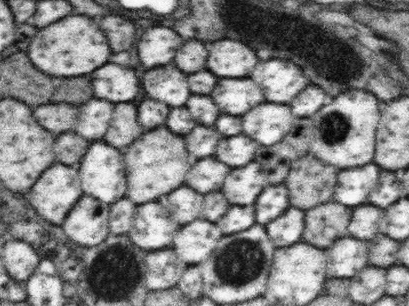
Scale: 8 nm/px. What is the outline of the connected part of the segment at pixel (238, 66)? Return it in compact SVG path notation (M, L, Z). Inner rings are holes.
M221 40L209 46L209 60L207 68L221 78L245 78L249 70L257 64L255 52L245 46L243 42L235 40Z

